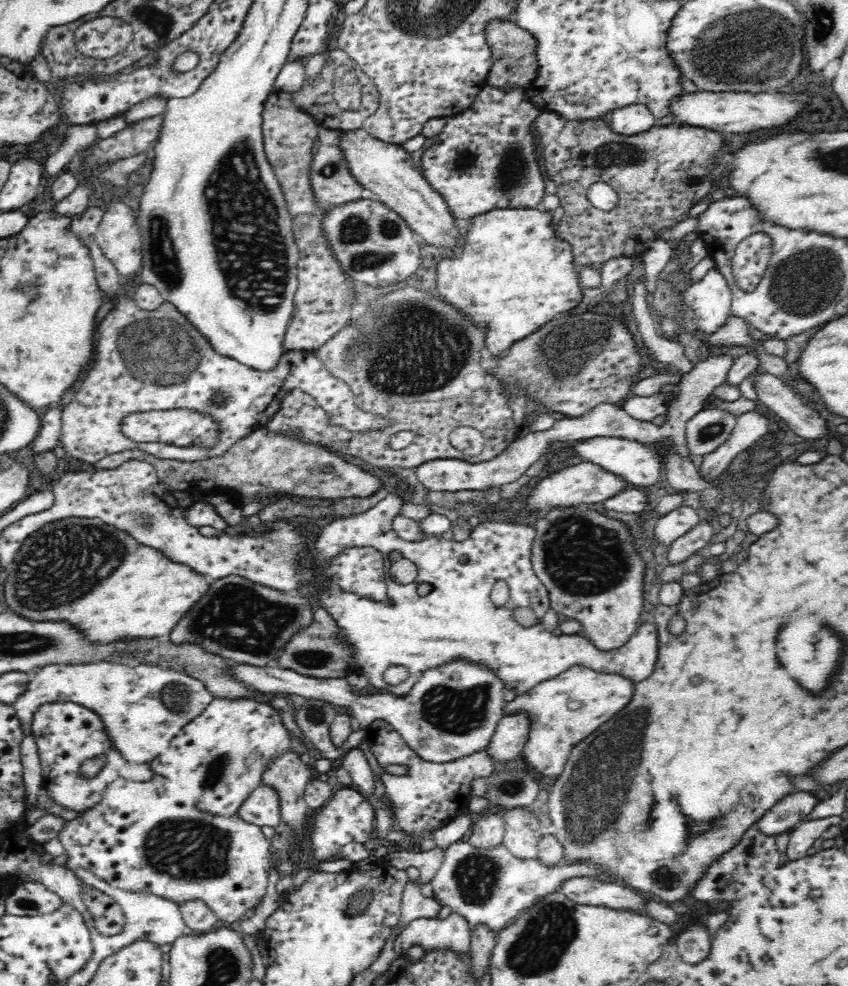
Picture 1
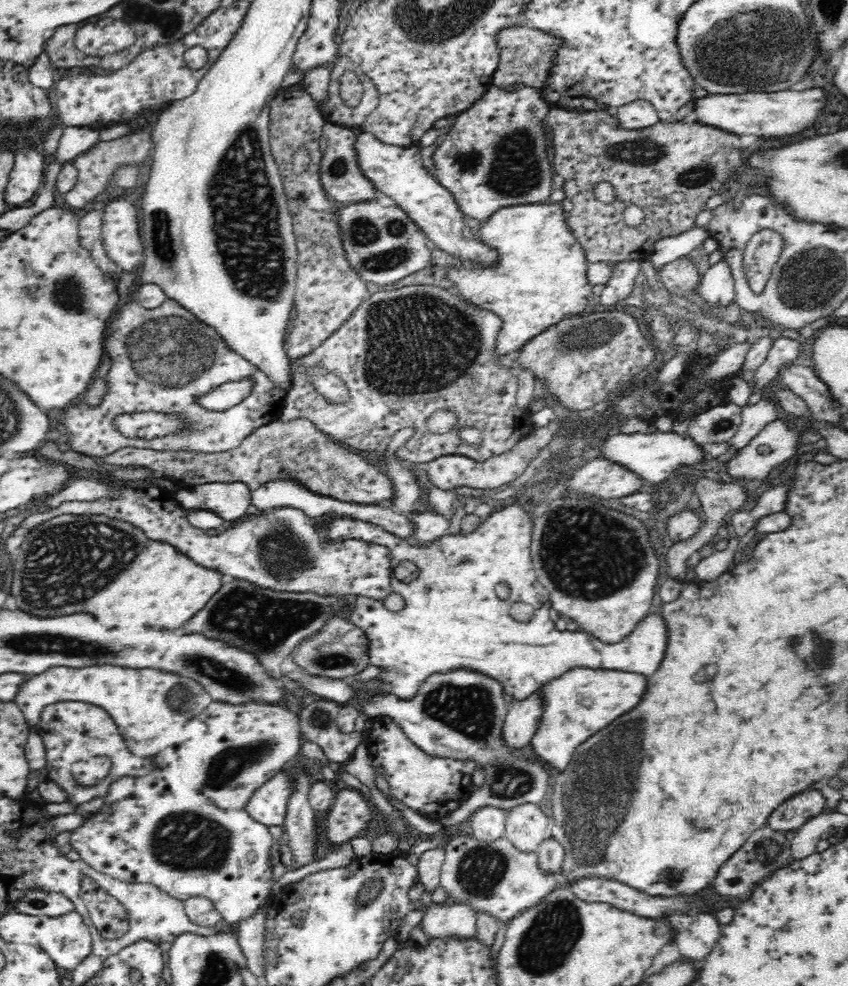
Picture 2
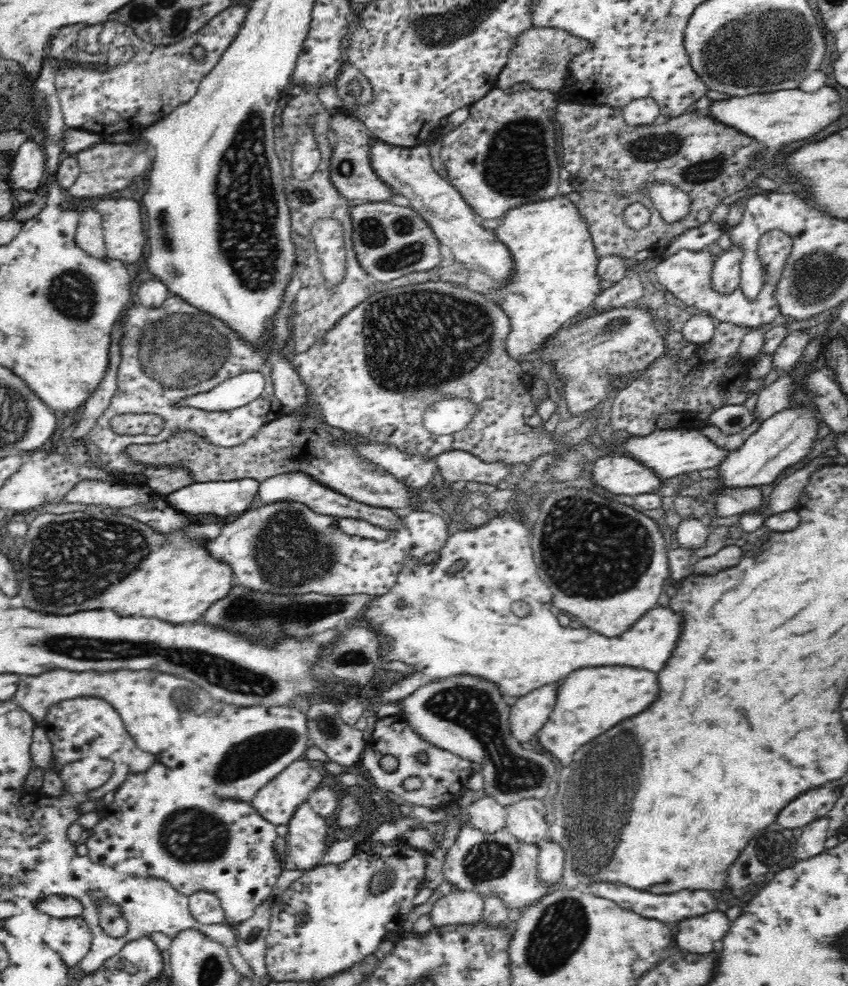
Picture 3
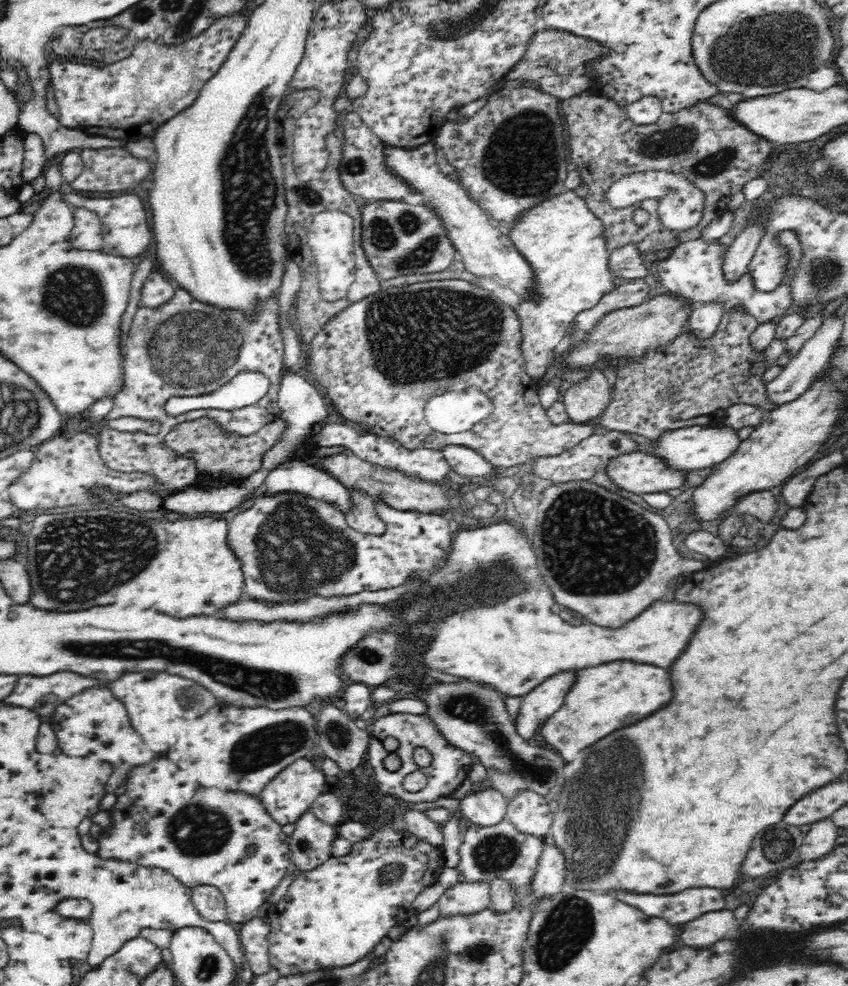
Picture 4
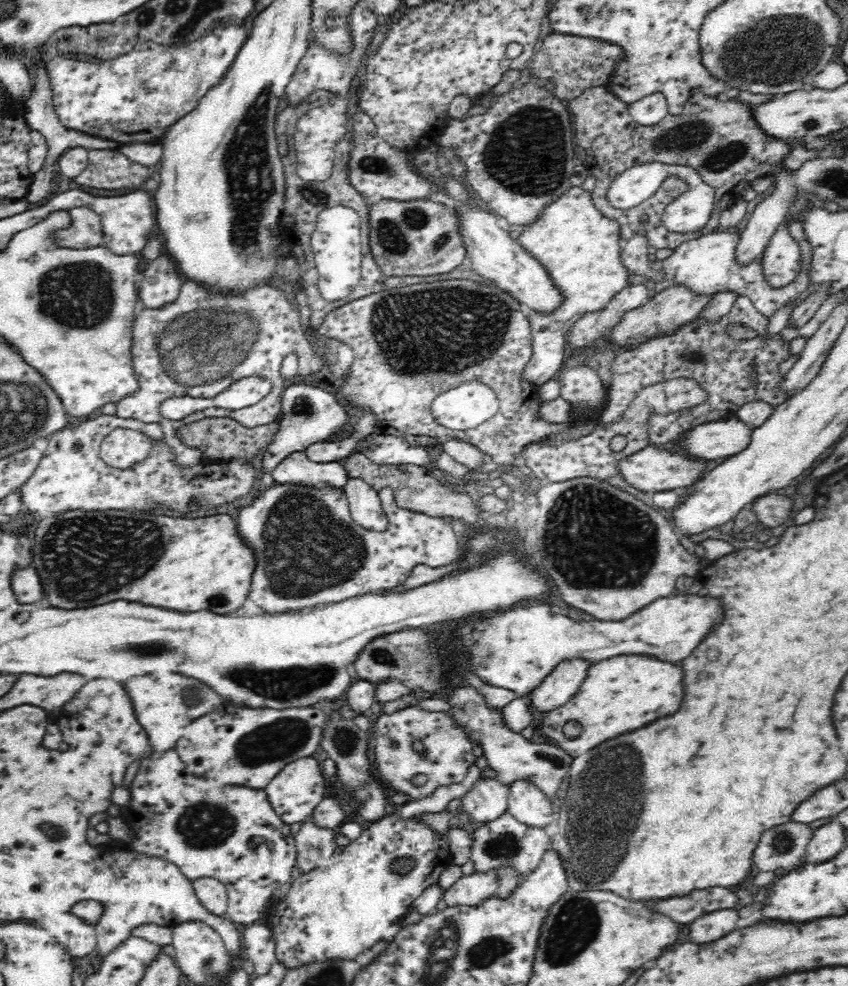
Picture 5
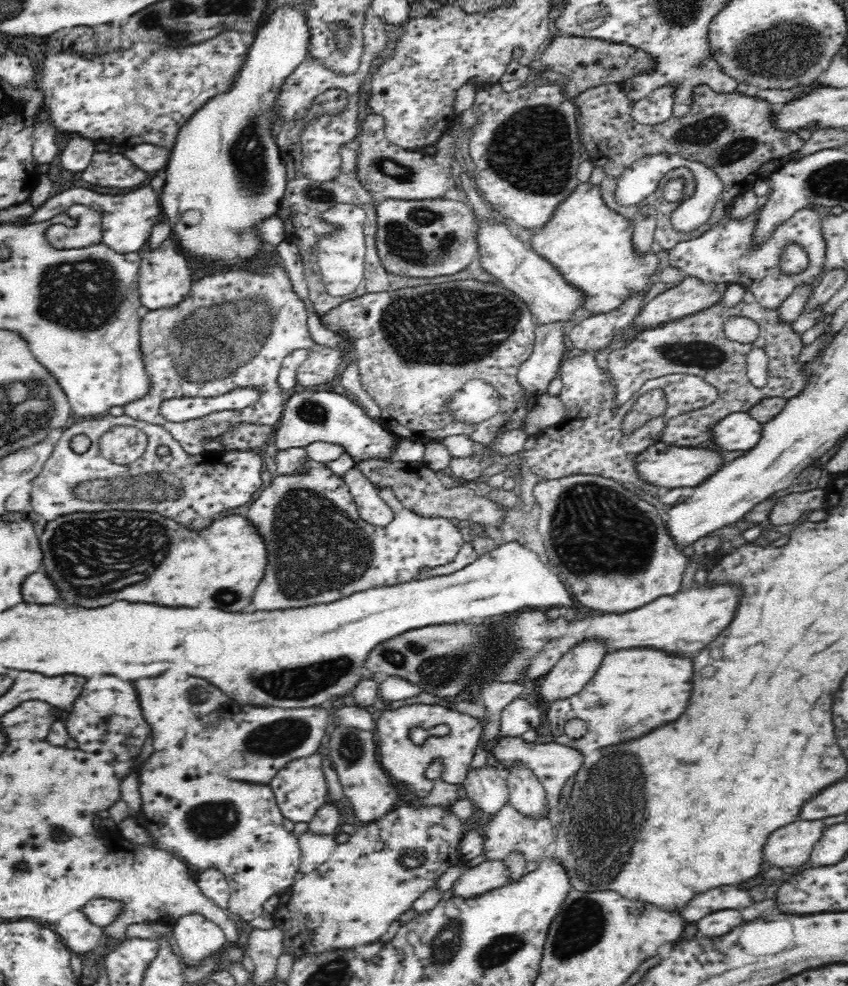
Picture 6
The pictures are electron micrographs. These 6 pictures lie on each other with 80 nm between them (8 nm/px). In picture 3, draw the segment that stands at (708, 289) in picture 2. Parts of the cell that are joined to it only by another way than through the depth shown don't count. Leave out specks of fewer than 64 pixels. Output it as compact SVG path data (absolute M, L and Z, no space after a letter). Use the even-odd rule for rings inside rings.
M732 243L719 257L714 270L714 289L730 292L740 285L742 264L744 261L744 245Z

